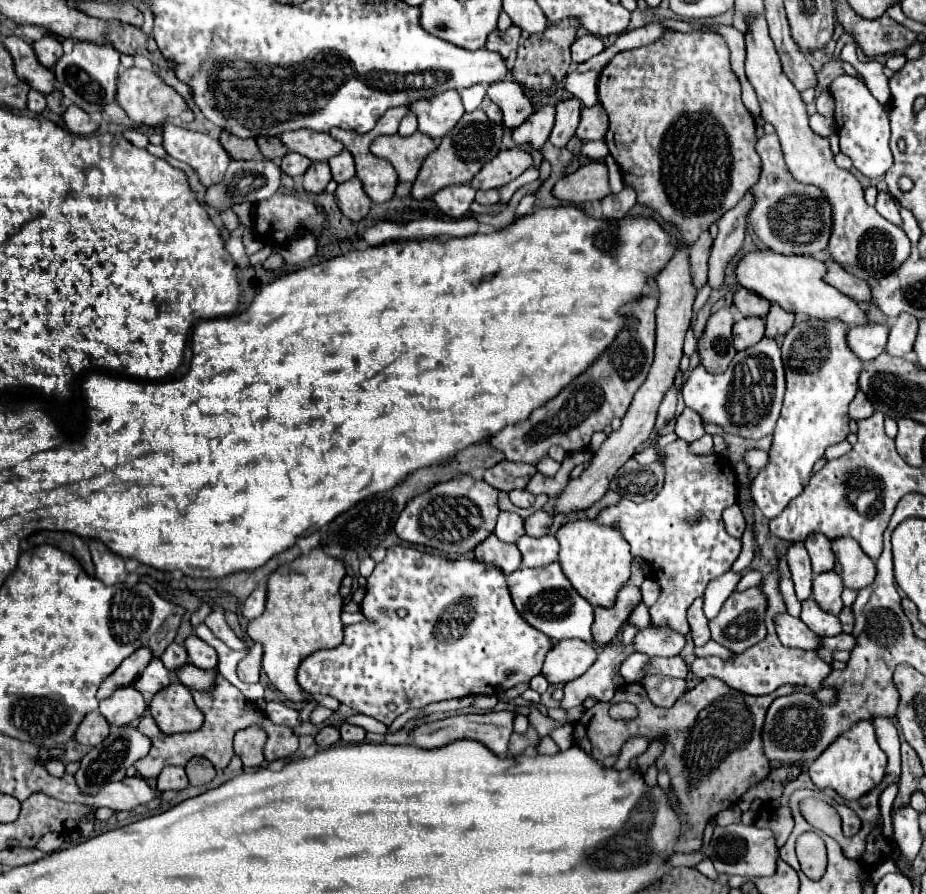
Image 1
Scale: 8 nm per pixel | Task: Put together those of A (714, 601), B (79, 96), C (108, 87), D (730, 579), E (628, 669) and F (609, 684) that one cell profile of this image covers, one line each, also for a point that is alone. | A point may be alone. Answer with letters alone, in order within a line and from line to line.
A D
B C
E
F

